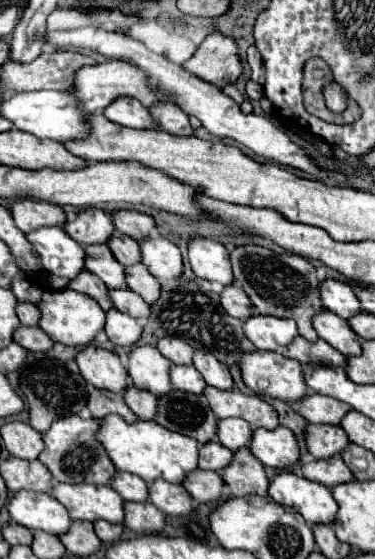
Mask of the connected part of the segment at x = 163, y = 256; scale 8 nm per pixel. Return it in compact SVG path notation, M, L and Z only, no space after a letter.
M149 236L139 242L141 246L141 262L155 278L171 280L183 272L183 260L179 248L163 238L163 236Z

